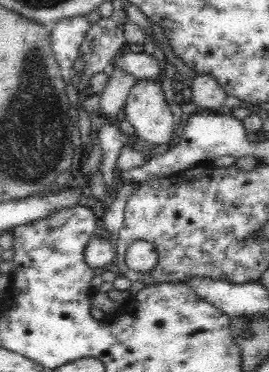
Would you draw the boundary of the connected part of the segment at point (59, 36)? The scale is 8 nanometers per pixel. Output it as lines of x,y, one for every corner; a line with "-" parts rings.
86,17
63,19
52,29
49,35
51,50
58,66
68,72
80,55
80,48
90,29

